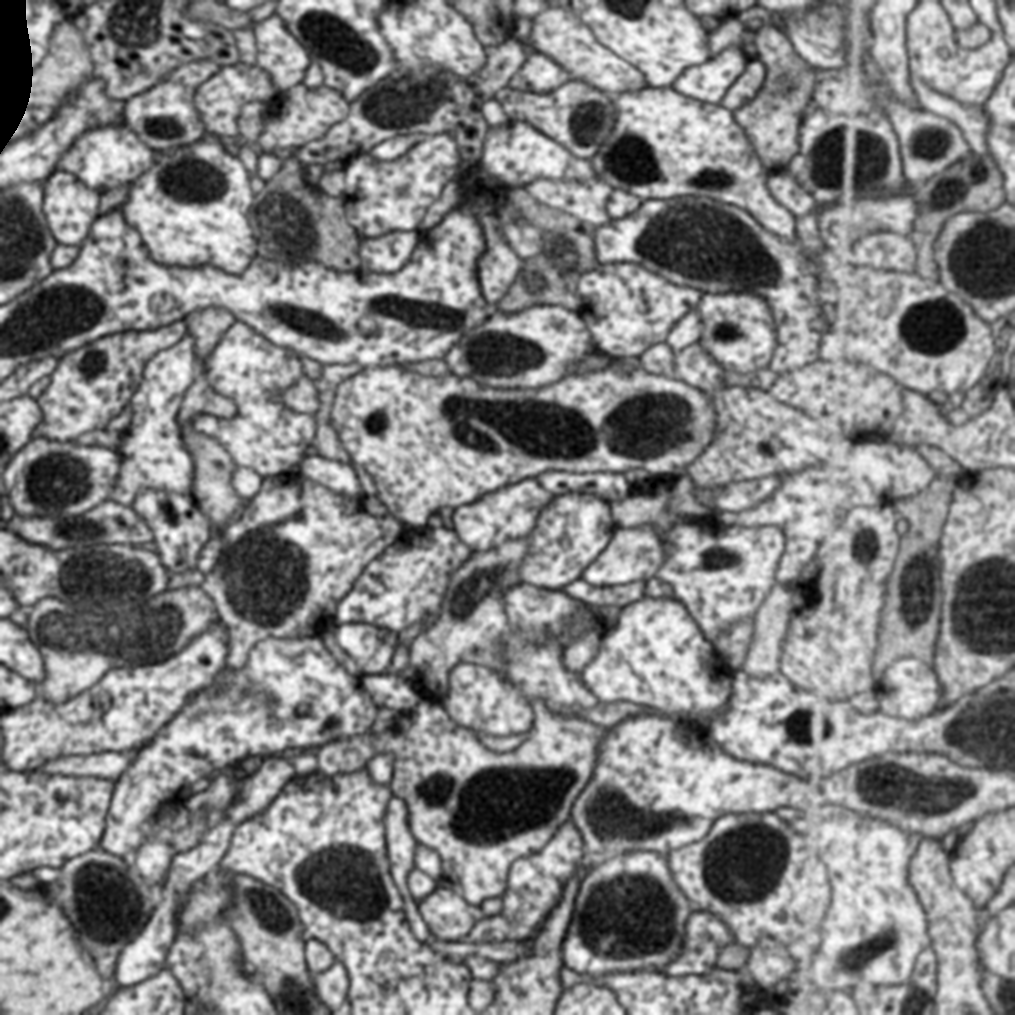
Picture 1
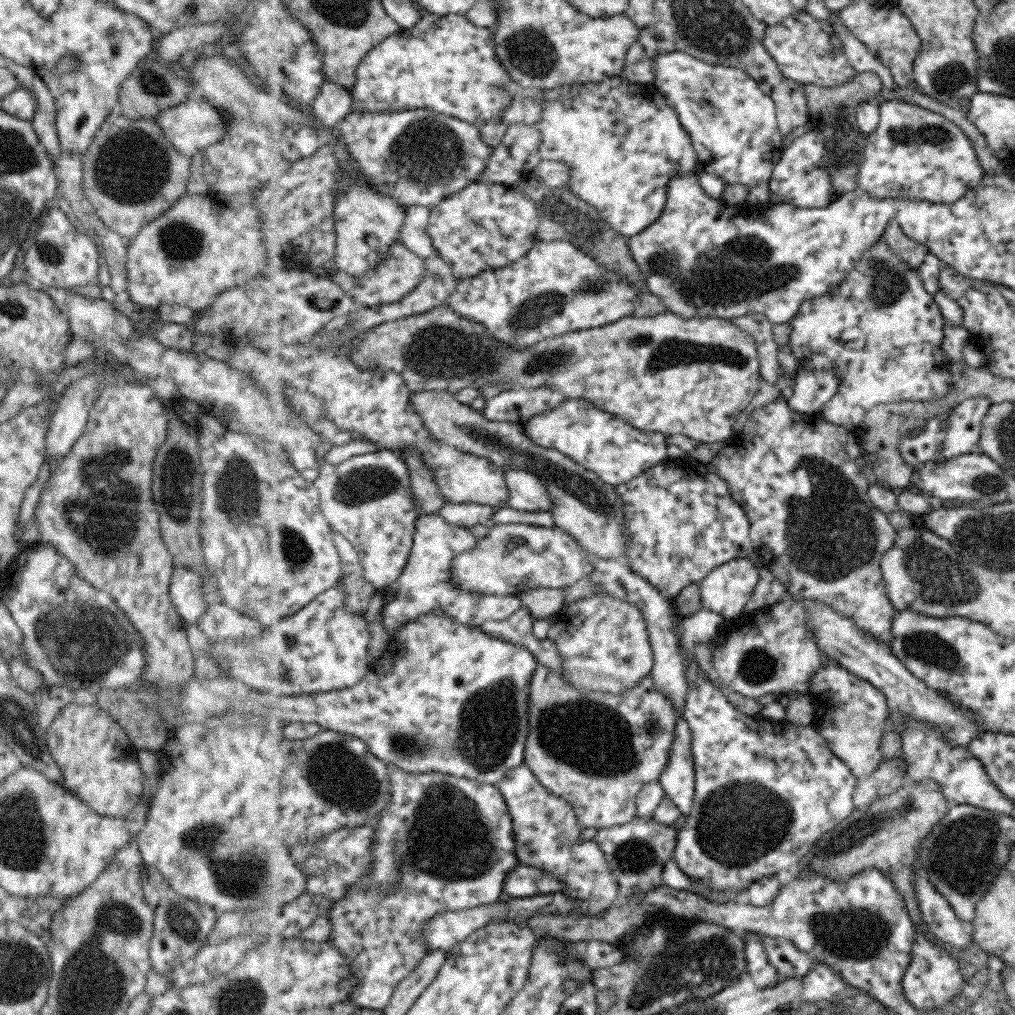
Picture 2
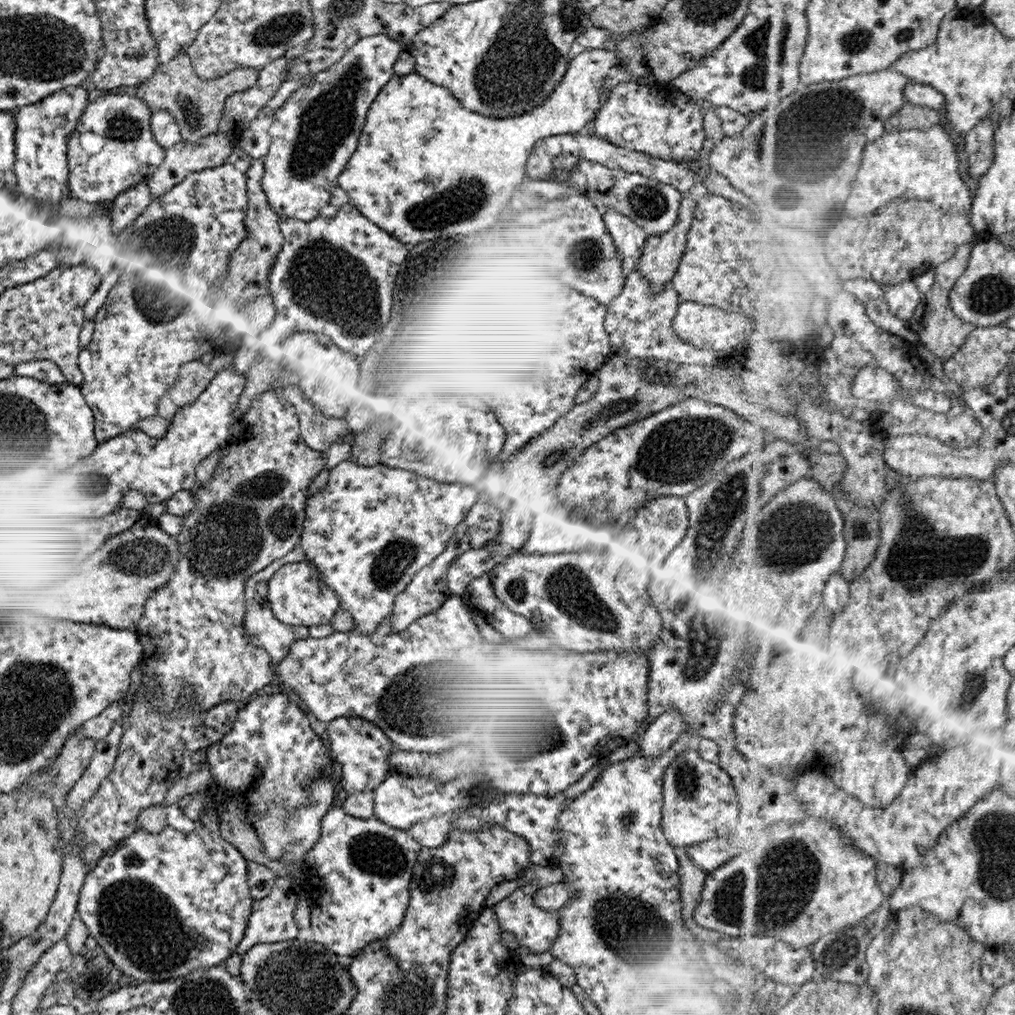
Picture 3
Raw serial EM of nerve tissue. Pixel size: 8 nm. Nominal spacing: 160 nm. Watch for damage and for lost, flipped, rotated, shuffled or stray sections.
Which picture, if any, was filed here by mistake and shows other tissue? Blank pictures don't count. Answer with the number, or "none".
none

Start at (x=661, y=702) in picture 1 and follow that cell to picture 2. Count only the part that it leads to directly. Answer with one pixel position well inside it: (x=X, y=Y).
(x=426, y=585)

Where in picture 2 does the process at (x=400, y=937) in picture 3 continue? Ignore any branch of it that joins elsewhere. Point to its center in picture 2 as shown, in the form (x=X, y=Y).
(x=546, y=832)

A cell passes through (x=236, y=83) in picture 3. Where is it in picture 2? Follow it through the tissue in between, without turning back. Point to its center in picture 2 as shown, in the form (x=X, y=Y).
(x=833, y=111)

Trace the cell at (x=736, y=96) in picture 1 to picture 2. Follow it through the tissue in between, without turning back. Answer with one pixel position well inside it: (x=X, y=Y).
(x=405, y=12)

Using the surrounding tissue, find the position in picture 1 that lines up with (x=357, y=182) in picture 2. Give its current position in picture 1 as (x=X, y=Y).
(x=761, y=261)

